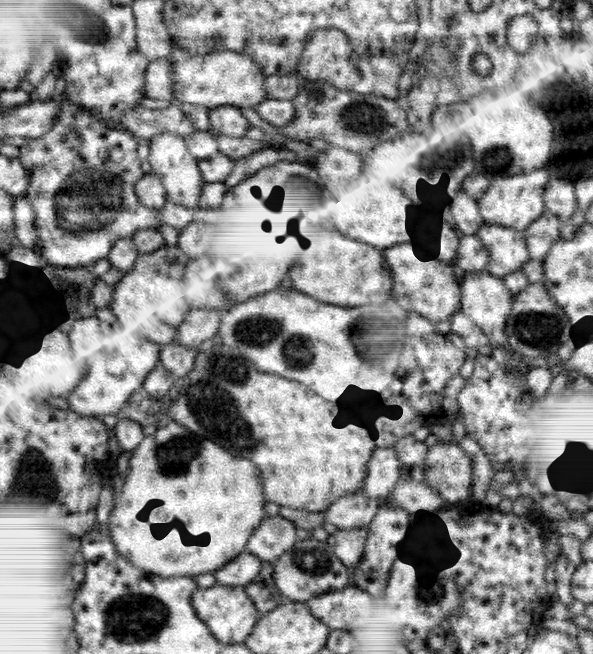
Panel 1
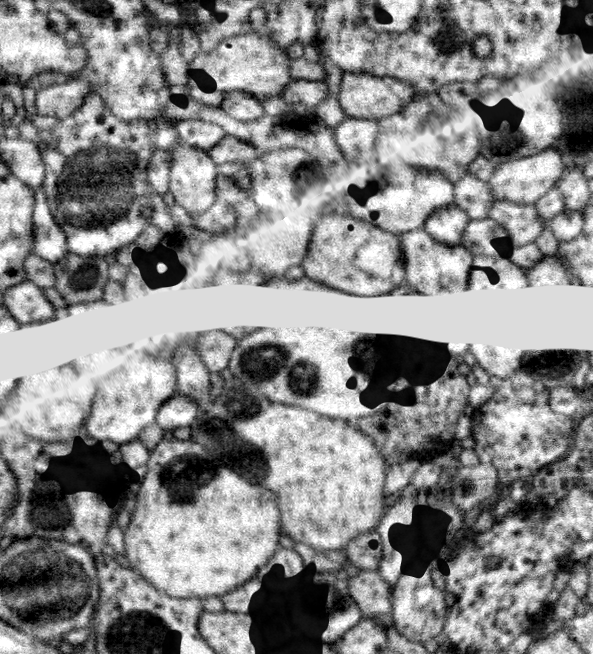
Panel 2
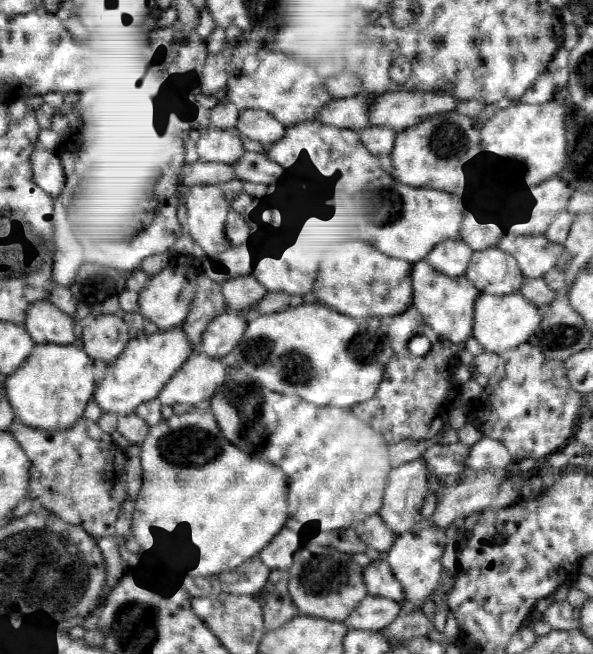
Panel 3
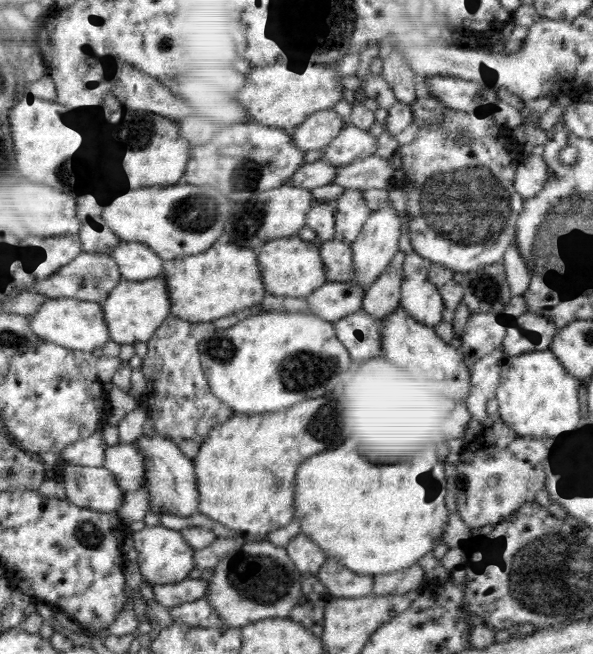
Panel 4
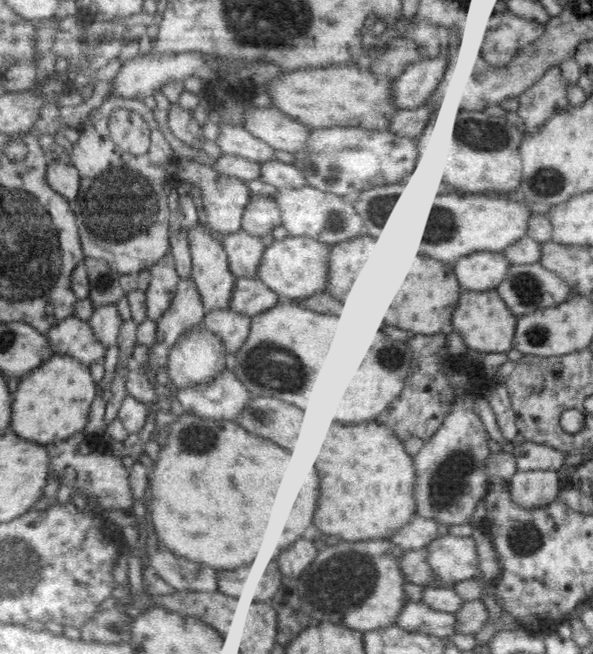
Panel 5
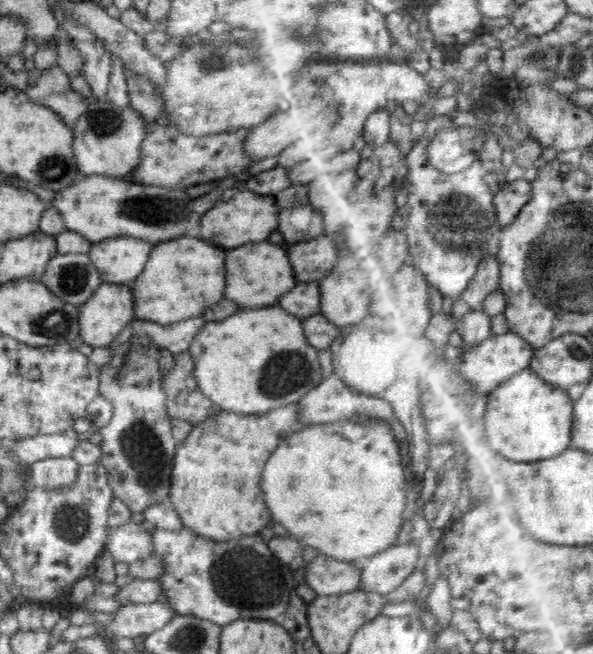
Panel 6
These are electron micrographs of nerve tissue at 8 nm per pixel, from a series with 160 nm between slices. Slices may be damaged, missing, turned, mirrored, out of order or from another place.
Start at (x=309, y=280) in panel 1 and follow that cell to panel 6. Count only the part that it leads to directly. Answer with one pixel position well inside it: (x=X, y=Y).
(x=181, y=278)

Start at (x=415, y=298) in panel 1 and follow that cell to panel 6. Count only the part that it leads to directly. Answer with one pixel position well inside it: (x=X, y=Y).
(x=109, y=310)

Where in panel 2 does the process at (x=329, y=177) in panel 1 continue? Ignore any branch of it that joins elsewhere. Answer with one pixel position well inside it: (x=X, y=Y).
(x=355, y=136)

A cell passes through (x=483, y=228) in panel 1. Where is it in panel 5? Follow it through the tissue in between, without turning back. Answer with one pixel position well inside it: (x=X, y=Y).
(x=586, y=268)

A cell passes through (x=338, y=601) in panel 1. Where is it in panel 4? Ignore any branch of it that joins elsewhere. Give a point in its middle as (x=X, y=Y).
(x=199, y=613)

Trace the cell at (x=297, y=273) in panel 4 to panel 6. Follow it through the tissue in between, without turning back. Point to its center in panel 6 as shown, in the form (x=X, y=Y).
(x=255, y=276)

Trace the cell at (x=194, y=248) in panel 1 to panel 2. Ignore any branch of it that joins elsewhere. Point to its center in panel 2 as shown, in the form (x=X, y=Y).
(x=222, y=218)

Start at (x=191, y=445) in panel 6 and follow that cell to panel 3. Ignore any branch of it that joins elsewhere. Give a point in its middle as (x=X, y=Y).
(x=337, y=468)

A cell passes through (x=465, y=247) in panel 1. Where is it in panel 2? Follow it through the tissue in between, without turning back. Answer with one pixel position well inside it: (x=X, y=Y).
(x=483, y=237)

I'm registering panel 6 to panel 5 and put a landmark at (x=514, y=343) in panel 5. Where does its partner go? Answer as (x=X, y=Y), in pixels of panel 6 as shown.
(x=89, y=330)

